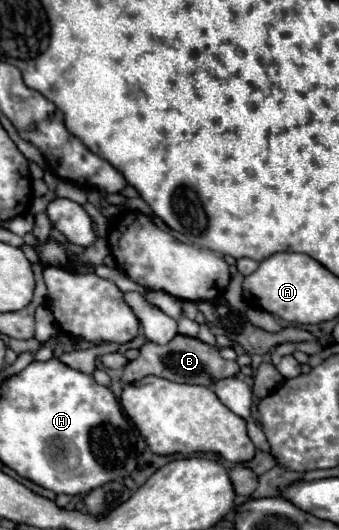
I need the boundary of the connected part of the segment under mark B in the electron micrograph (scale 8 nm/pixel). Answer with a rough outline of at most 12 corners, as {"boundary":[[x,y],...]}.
{"boundary":[[176,334],[146,342],[122,384],[160,376],[212,386],[240,366],[216,346]]}

